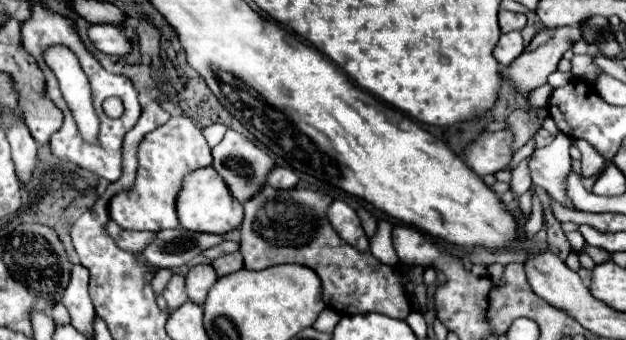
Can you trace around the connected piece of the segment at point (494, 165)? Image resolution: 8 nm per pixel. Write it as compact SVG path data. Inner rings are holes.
M496 131L482 133L478 139L468 143L464 151L464 159L480 177L488 173L496 173L510 165L512 161L512 133Z

